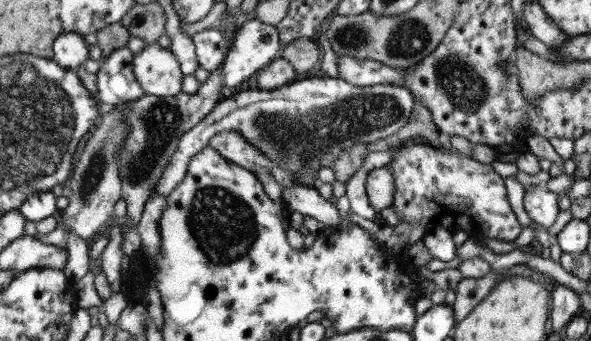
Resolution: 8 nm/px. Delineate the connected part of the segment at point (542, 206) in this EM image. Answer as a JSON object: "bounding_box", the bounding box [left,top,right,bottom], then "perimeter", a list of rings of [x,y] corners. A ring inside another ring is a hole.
{"bounding_box":[524,185,562,227],"perimeter":[[[537,185],[527,188],[524,206],[529,217],[542,226],[551,227],[557,221],[559,211],[562,209],[559,196],[561,195],[549,191],[545,186]]]}

